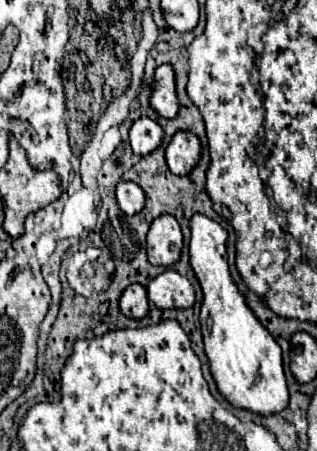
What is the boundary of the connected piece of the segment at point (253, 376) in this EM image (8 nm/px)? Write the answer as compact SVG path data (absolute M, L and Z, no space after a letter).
M194 213L190 217L190 231L190 267L204 291L199 321L204 349L218 391L236 407L262 415L278 413L288 405L288 385L282 371L282 349L274 337L266 333L266 327L254 317L254 313L250 313L250 307L230 277L226 259L228 233L220 223L202 213Z

